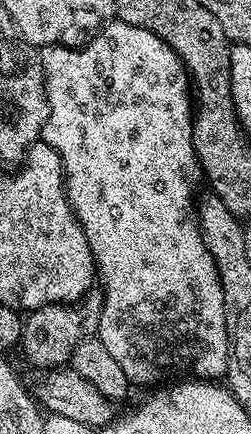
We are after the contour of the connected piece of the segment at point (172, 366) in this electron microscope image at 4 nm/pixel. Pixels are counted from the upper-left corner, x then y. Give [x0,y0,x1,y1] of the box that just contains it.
[38,19,228,386]

